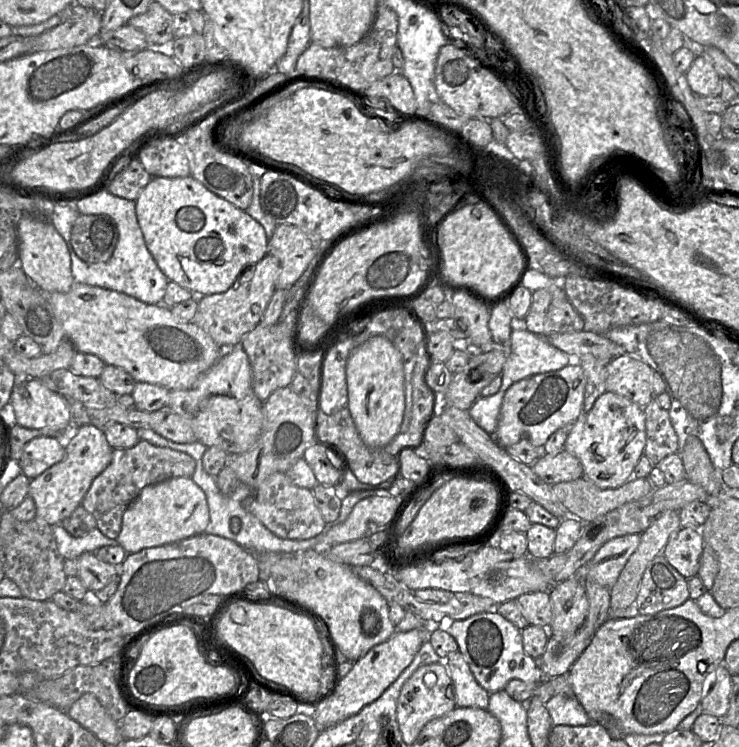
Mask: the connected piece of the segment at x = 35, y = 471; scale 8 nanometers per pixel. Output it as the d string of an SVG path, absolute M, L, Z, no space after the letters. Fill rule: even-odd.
M41 436L29 441L19 459L22 474L30 480L42 474L65 457L64 441Z

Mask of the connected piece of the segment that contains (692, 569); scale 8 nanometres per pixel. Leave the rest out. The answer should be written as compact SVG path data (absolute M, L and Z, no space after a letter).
M681 527L663 549L667 561L686 579L698 574L704 547L699 528Z

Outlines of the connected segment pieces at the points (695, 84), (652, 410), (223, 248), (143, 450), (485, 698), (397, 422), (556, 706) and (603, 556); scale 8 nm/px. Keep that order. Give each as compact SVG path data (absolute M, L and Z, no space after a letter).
M703 53L697 54L685 76L691 90L696 95L720 95L721 77L716 72L711 60Z
M656 397L644 408L646 446L644 455L657 466L665 457L677 453L678 437L671 424L668 410L660 407Z
M191 176L152 177L135 203L136 217L146 247L159 269L170 282L177 283L196 296L226 292L244 270L260 262L268 253L264 228L245 211L217 196Z
M140 439L131 448L113 449L109 465L92 482L82 499L83 506L97 522L97 528L108 538L116 539L121 531L122 518L127 507L147 485L170 478L192 477L196 461L188 454L166 447L155 446Z
M453 652L447 659L442 660L445 661L455 687L456 705L487 709L490 693L476 681L461 652Z
M372 336L354 348L346 364L348 409L363 442L384 447L399 433L405 408L403 359L393 342Z
M556 694L547 701L545 707L550 714L554 726L583 726L591 722L583 707L574 696L569 697L565 694Z
M628 534L609 540L583 566L578 577L581 580L591 579L611 589L640 540L641 534Z

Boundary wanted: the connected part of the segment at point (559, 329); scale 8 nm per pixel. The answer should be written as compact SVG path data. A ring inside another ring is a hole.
M561 284L533 292L525 322L529 332L540 336L584 330L584 321L568 300Z

